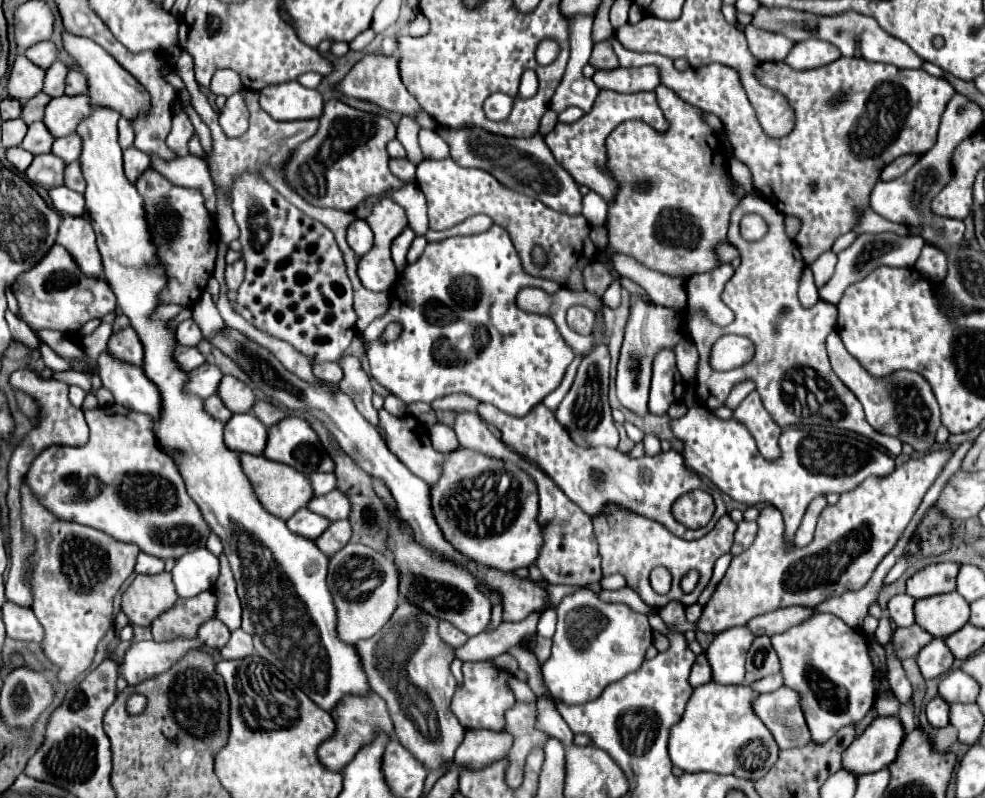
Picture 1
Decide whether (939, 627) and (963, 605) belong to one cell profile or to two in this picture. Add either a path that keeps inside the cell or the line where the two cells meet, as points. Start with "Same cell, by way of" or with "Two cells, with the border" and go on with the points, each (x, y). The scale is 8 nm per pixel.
Same cell, by way of (950, 617)

